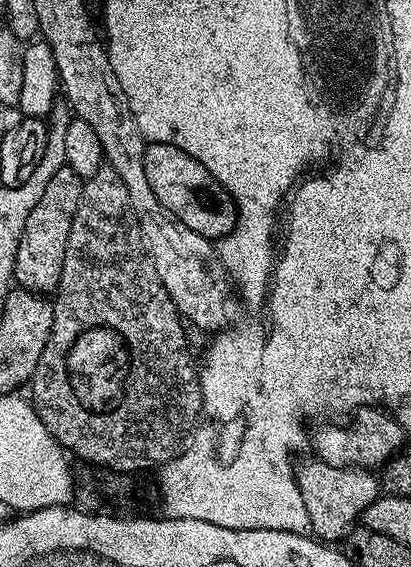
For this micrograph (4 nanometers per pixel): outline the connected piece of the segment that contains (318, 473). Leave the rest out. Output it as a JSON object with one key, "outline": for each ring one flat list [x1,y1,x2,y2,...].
{"outline":[[315,459,299,464,296,476,304,507,308,507,310,533,323,543,341,542,359,524,362,512,380,496,379,478,368,469,332,467]]}

